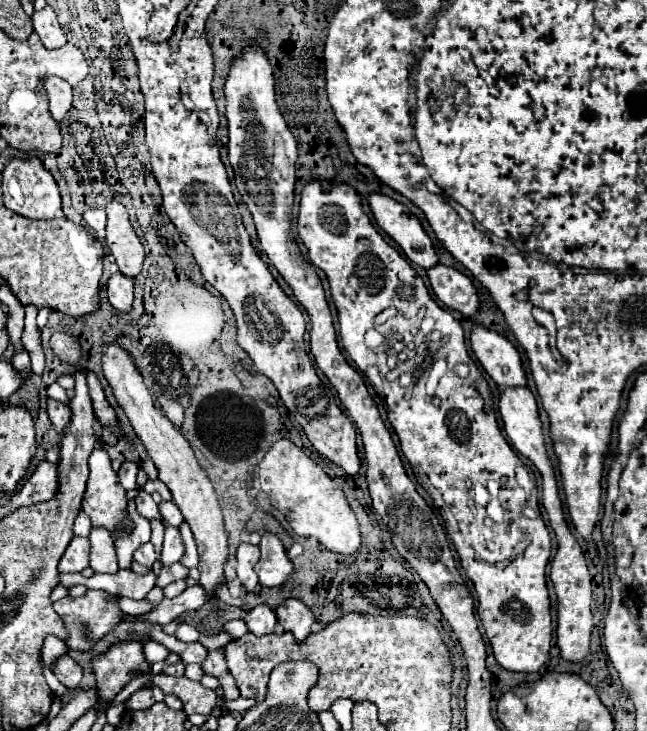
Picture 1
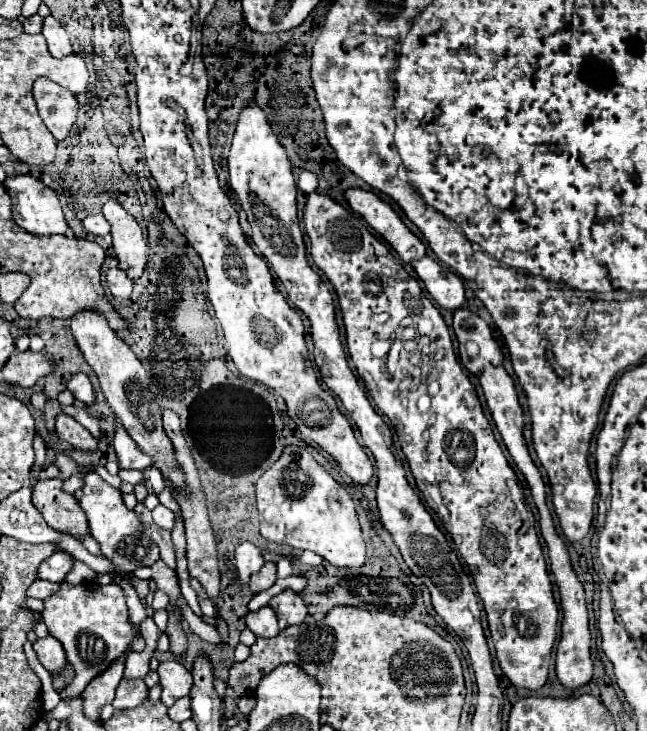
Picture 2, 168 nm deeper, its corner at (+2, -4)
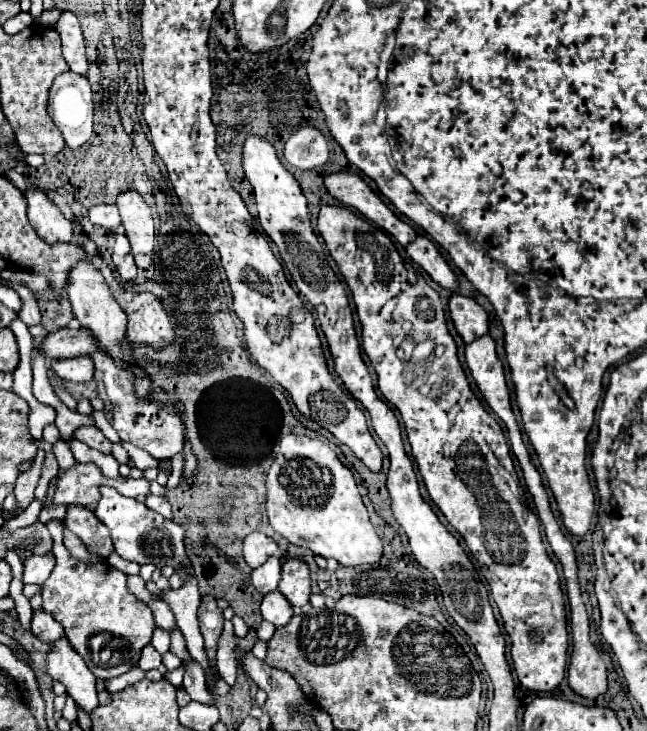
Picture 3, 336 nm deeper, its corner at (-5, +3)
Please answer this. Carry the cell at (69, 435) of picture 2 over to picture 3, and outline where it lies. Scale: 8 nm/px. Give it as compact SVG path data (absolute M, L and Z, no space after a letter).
M80 427L80 429L76 429L74 435L92 449L98 449L102 453L112 453L112 443L102 435L102 431L98 427Z

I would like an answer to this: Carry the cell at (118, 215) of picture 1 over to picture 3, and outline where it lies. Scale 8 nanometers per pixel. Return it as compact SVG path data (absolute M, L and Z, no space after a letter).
M124 191L118 195L116 207L122 217L122 225L126 229L126 237L130 239L132 255L140 269L148 269L152 263L152 253L156 247L154 219L152 209L146 205L138 191Z

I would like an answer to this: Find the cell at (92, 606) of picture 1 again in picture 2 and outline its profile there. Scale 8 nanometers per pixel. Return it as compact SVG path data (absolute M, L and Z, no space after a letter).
M63 582L61 590L45 600L45 608L41 614L45 618L49 634L63 644L67 662L77 672L75 680L65 690L61 690L63 700L75 698L79 692L83 692L89 680L101 674L103 668L111 664L111 660L119 658L127 650L133 638L133 626L129 624L129 618L127 618L125 594L115 584L99 586L91 582L91 584L71 586Z

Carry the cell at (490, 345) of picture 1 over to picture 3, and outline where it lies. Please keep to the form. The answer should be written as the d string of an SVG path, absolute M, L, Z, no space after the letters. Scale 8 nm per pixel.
M452 293L448 301L448 309L450 309L450 319L454 323L454 329L464 339L464 343L470 343L476 337L488 333L488 315L474 299Z

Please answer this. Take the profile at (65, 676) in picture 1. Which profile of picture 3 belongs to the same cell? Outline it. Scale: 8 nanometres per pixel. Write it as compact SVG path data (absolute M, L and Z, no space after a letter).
M44 609L40 611L32 611L32 621L30 621L30 629L36 637L40 637L46 643L54 643L60 637L64 637L64 629L62 625L58 625L58 621L54 621L54 617L50 617L50 613L46 613Z

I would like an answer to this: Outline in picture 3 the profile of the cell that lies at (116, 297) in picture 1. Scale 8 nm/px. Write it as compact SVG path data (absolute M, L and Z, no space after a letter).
M128 253L128 255L124 255L124 257L112 255L112 259L114 259L116 271L118 271L118 275L120 275L122 279L130 281L130 279L134 279L134 277L136 277L136 263L134 263L134 257L132 257L130 253Z

